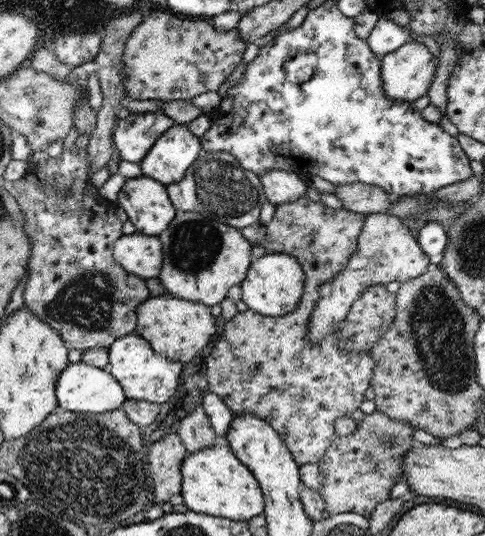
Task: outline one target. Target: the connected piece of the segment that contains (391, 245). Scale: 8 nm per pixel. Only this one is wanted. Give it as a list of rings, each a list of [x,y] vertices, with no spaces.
[[[387,211],[367,214],[358,237],[356,252],[350,256],[344,270],[336,274],[331,282],[321,286],[320,300],[316,303],[308,323],[308,340],[310,342],[324,340],[336,325],[346,319],[350,308],[365,290],[371,289],[373,285],[385,286],[392,281],[402,283],[414,279],[424,274],[430,263],[414,233],[400,218],[392,216]]]

